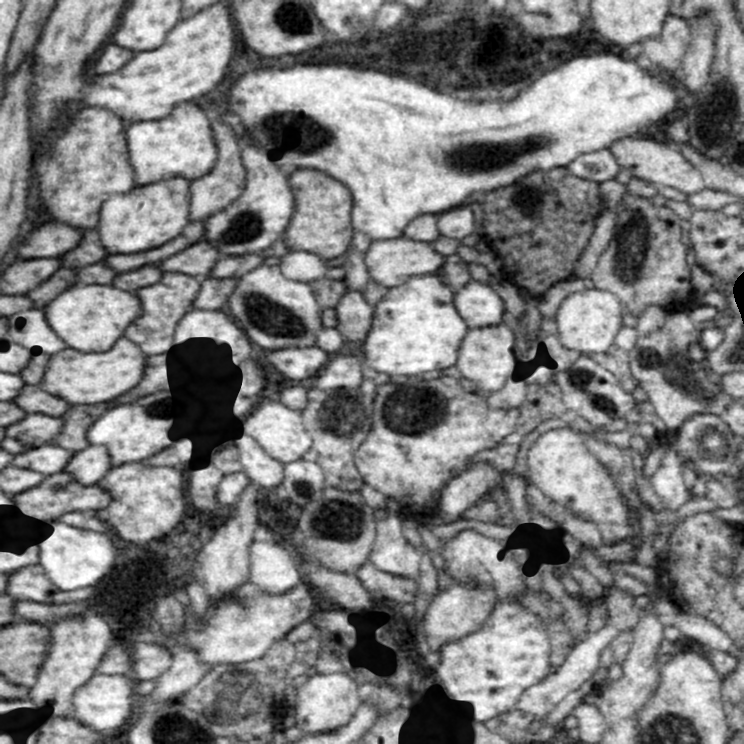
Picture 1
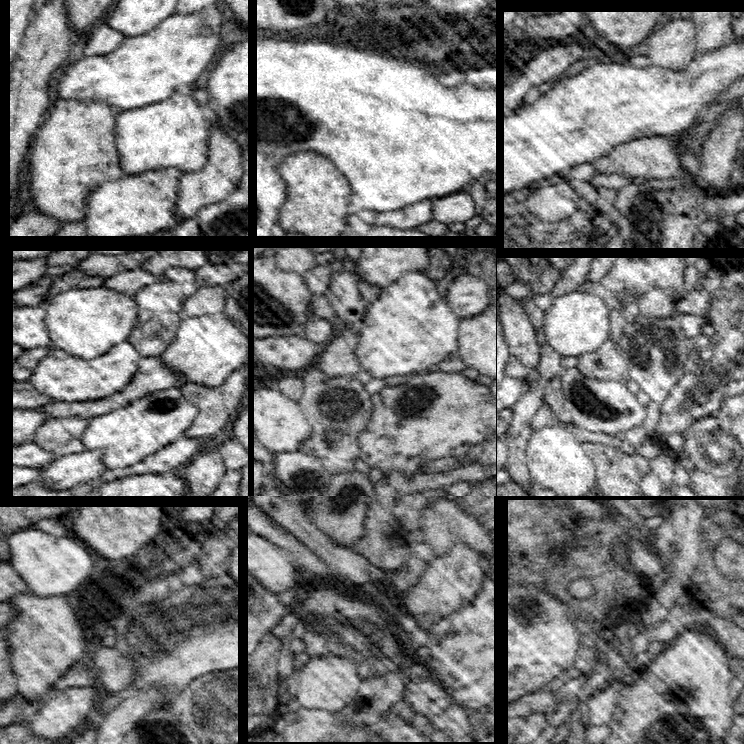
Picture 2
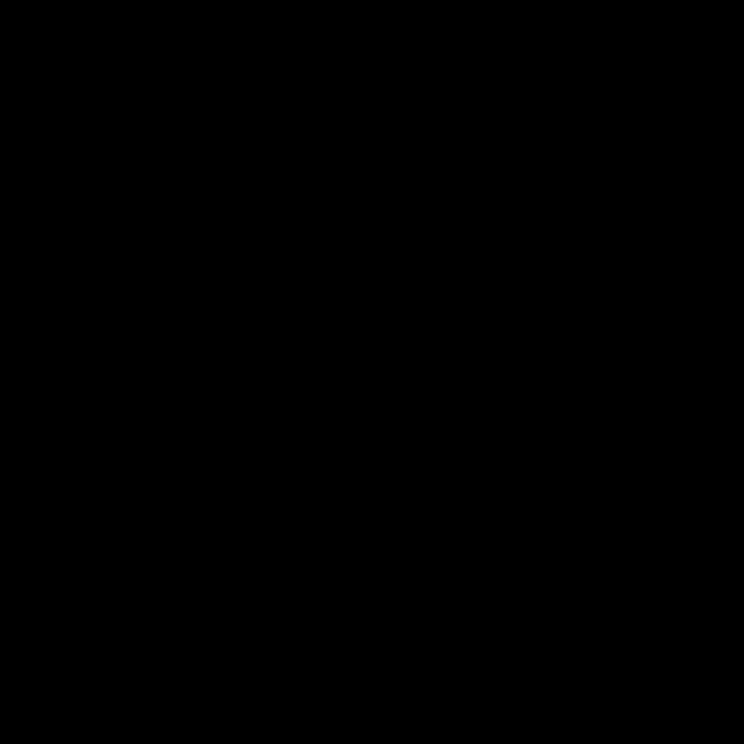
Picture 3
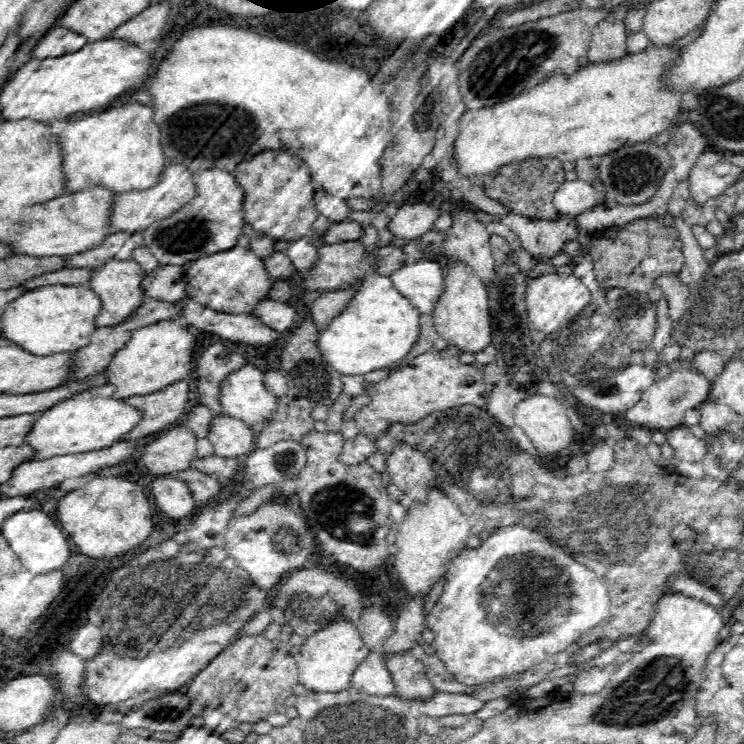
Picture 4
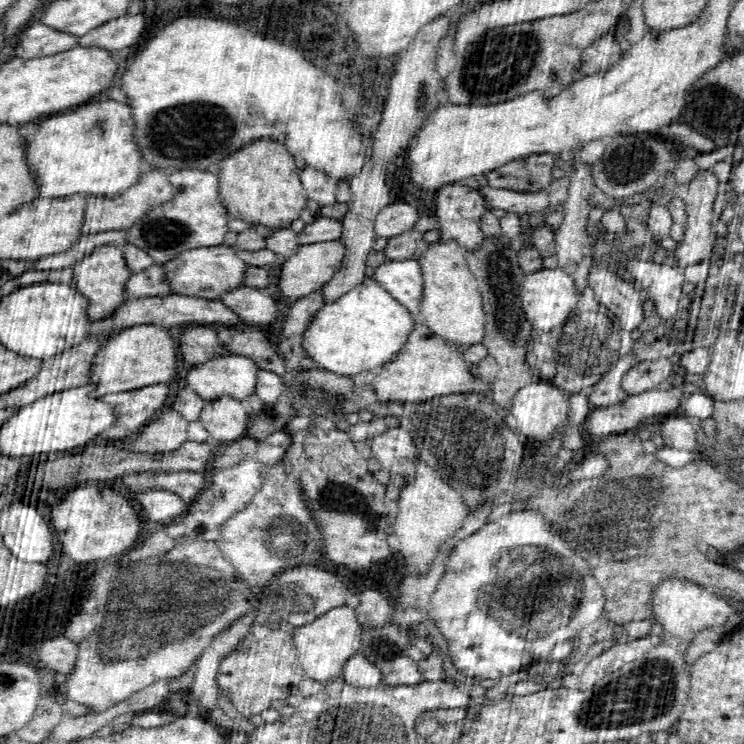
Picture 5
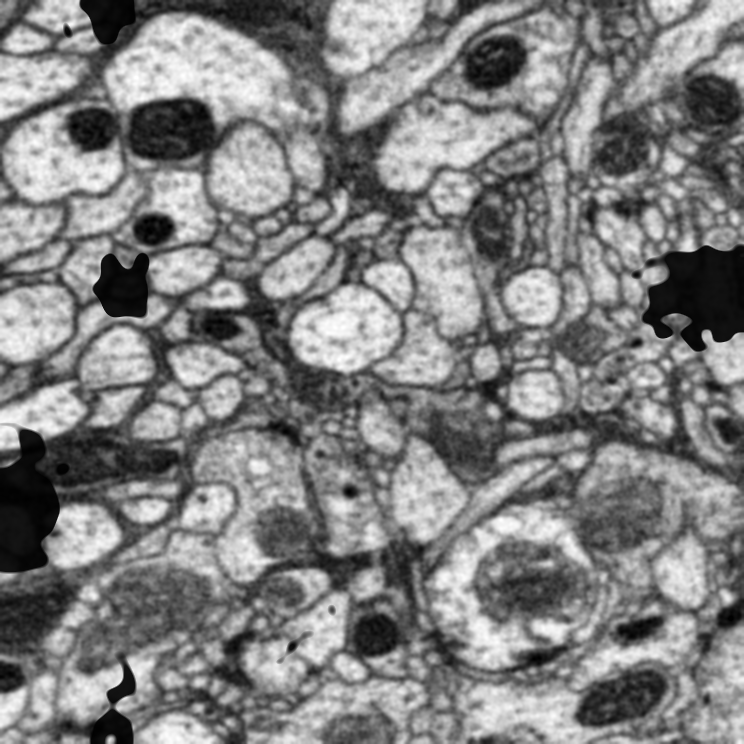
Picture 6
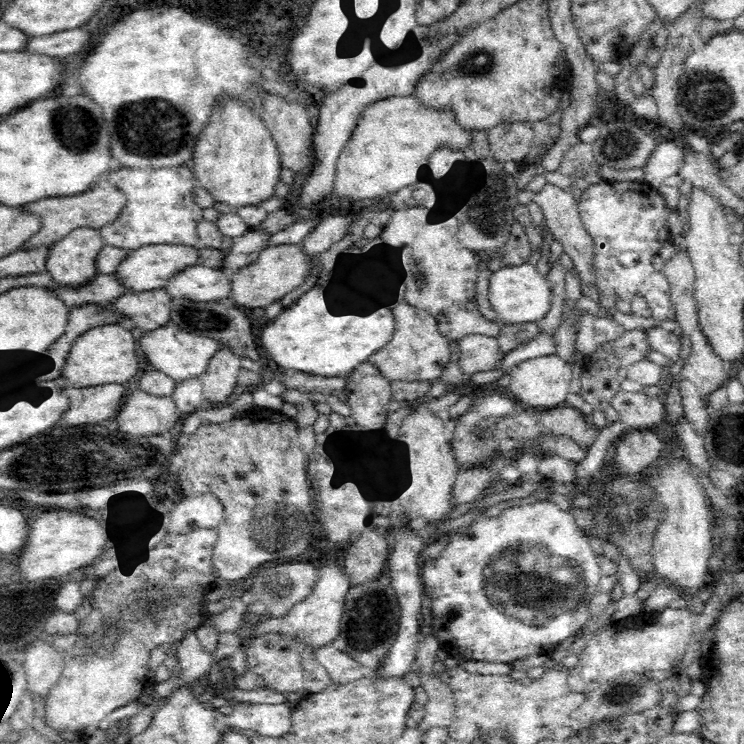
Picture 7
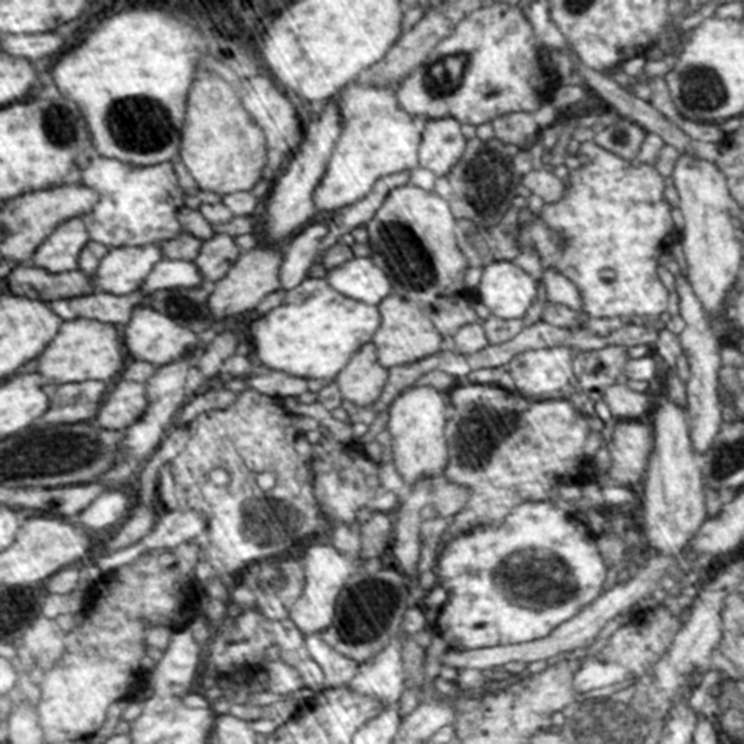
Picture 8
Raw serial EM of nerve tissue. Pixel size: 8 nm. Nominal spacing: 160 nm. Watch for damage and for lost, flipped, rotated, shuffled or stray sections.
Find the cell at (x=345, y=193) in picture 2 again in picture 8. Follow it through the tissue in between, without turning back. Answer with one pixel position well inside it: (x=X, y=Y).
(x=224, y=149)

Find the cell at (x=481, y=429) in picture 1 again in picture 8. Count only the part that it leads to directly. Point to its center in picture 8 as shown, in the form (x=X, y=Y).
(x=405, y=335)

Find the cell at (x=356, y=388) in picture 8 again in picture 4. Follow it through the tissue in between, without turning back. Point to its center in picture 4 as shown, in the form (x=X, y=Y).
(x=410, y=470)

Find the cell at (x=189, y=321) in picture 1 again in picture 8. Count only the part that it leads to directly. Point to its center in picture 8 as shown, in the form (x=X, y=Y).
(x=84, y=349)

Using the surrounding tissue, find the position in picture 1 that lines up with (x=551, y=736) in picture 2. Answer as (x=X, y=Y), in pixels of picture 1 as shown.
(x=540, y=733)

